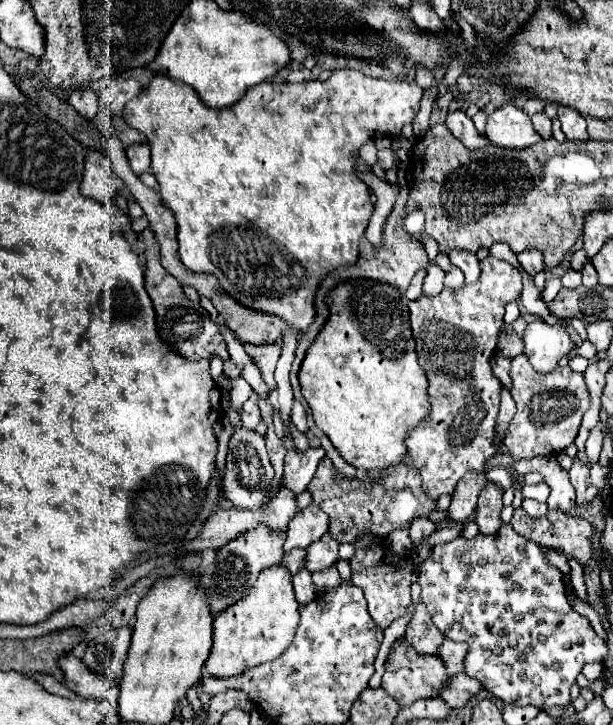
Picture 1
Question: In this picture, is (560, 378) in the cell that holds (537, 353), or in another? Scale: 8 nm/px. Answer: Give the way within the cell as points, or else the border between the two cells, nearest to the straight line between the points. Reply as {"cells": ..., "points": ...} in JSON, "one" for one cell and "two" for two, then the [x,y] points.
{"cells":"two","points":[[523,353],[525,354],[525,357],[528,357],[530,364],[532,364],[532,366],[538,372],[544,374],[552,373],[557,367],[559,367]]}

